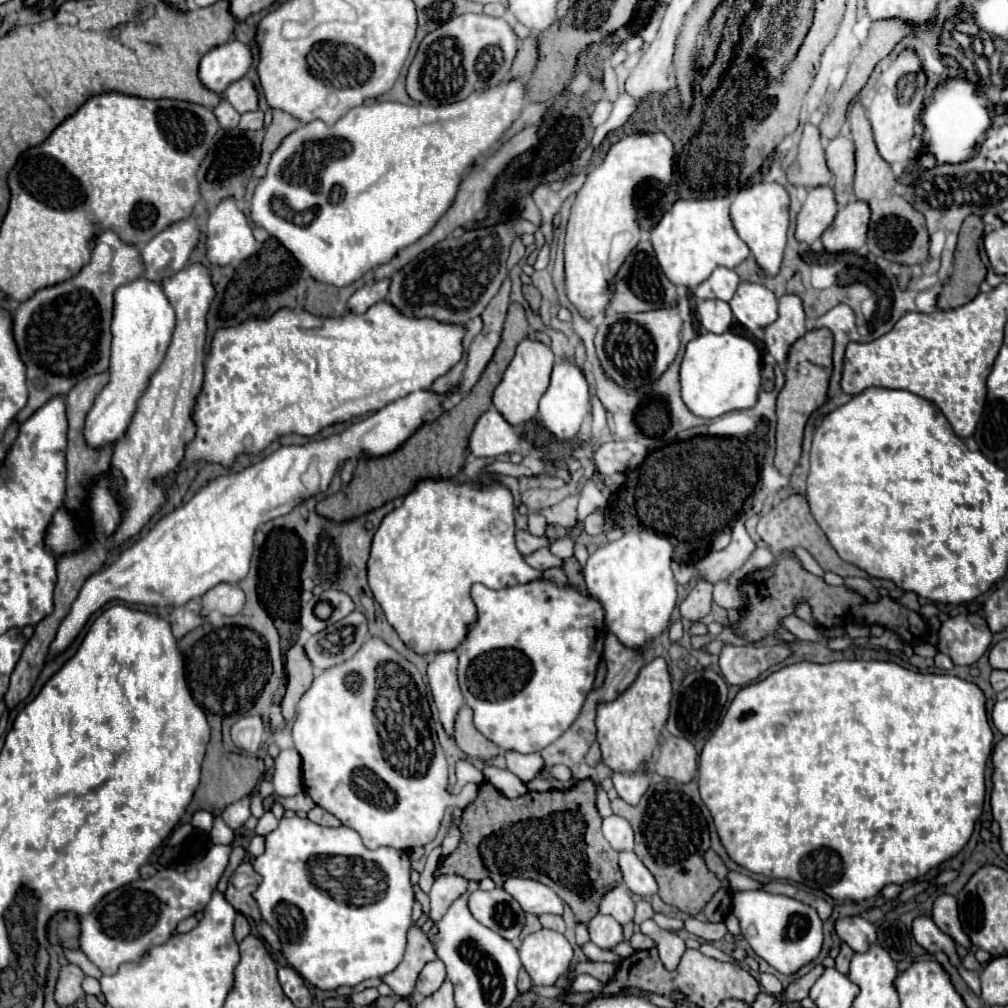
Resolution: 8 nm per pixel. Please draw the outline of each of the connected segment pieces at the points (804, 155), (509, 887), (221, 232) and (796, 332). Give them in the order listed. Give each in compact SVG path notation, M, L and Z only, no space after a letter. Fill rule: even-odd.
M806 124L800 140L800 152L794 164L788 168L788 180L806 188L830 184L832 172L828 172L824 158L824 144L816 126Z
M508 878L502 888L522 906L526 914L562 914L562 900L558 894L538 880Z
M236 198L222 200L208 216L206 250L212 264L236 264L256 252L256 238Z
M784 294L780 300L780 316L776 322L764 328L764 344L766 350L776 358L778 364L786 362L790 346L806 334L804 326L804 308L802 298L796 294Z

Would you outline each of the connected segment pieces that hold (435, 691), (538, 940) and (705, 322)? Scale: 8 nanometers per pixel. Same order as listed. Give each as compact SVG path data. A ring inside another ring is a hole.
M456 650L438 652L434 654L434 660L428 664L428 680L430 680L434 704L440 712L440 720L448 734L454 734L454 718L458 708L464 704L456 680L456 666L458 666Z
M542 928L528 934L520 946L520 960L536 986L552 986L566 974L572 960L572 946L564 934Z
M704 300L704 302L698 302L696 314L698 314L700 324L706 330L716 332L716 334L726 332L730 328L730 324L732 324L730 306L724 300Z

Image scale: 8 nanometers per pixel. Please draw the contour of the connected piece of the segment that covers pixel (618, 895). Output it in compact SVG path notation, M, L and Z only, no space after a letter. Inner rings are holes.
M616 884L614 888L610 888L602 896L602 900L600 900L600 914L610 914L620 924L632 922L632 918L634 918L634 902L632 902L628 890L624 888L624 884Z

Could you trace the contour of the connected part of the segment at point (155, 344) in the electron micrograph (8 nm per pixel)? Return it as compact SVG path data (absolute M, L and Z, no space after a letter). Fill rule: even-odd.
M136 278L128 284L122 284L114 292L114 318L112 318L112 360L110 360L110 382L98 394L92 410L86 418L84 436L86 442L94 448L104 444L114 444L120 436L124 436L124 428L128 428L128 420L136 410L136 400L142 396L148 378L164 360L172 328L174 328L174 310L168 298L162 292L162 286Z

